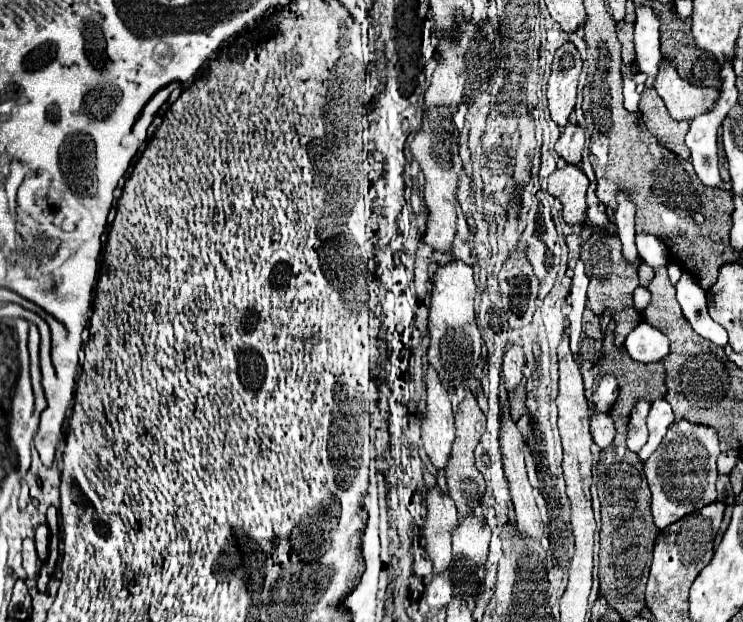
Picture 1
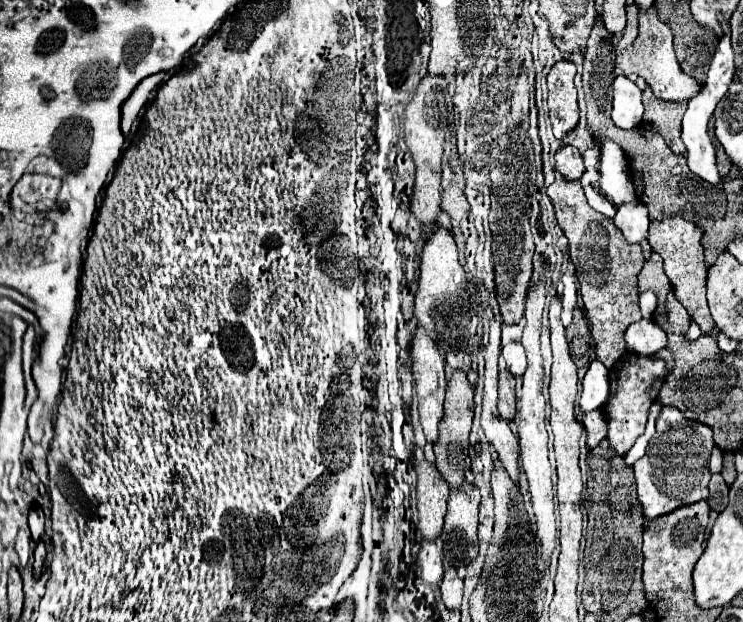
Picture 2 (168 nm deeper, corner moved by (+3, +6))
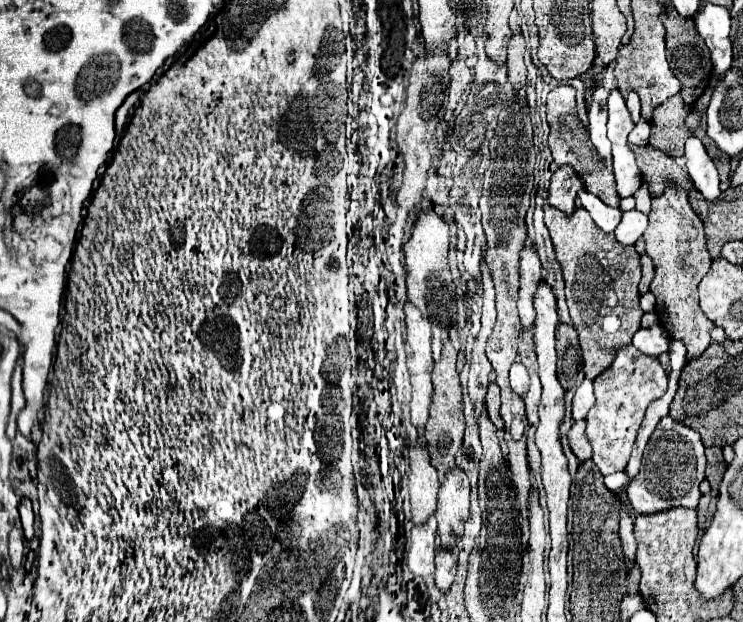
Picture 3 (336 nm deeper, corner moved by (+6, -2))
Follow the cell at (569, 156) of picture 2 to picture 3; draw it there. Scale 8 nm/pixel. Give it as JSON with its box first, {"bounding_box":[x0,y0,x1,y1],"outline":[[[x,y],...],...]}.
{"bounding_box":[548,166,582,214],"outline":[[[560,166],[554,172],[548,188],[548,204],[554,206],[556,210],[562,210],[564,214],[572,214],[572,210],[576,208],[574,200],[580,188],[582,188],[582,182],[578,174],[574,174],[570,166]]]}

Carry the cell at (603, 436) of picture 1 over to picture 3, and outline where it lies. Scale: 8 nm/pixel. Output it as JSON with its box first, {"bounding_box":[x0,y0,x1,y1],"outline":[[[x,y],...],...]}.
{"bounding_box":[568,420,592,462],"outline":[[[582,420],[582,422],[574,422],[572,428],[568,430],[570,448],[572,448],[574,456],[576,456],[580,462],[584,462],[584,460],[588,460],[588,458],[592,456],[592,448],[590,448],[590,442],[588,442],[584,430],[586,430],[586,422],[584,422],[584,420]]]}

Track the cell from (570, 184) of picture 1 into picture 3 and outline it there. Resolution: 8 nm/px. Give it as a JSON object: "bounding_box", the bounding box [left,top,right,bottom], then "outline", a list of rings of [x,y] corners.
{"bounding_box":[544,204,640,380],"outline":[[[546,204],[544,224],[550,230],[554,254],[566,282],[566,302],[580,340],[584,376],[594,380],[612,364],[616,352],[632,342],[632,336],[640,328],[640,256],[634,246],[622,246],[614,234],[598,230],[584,208],[566,216]]]}

